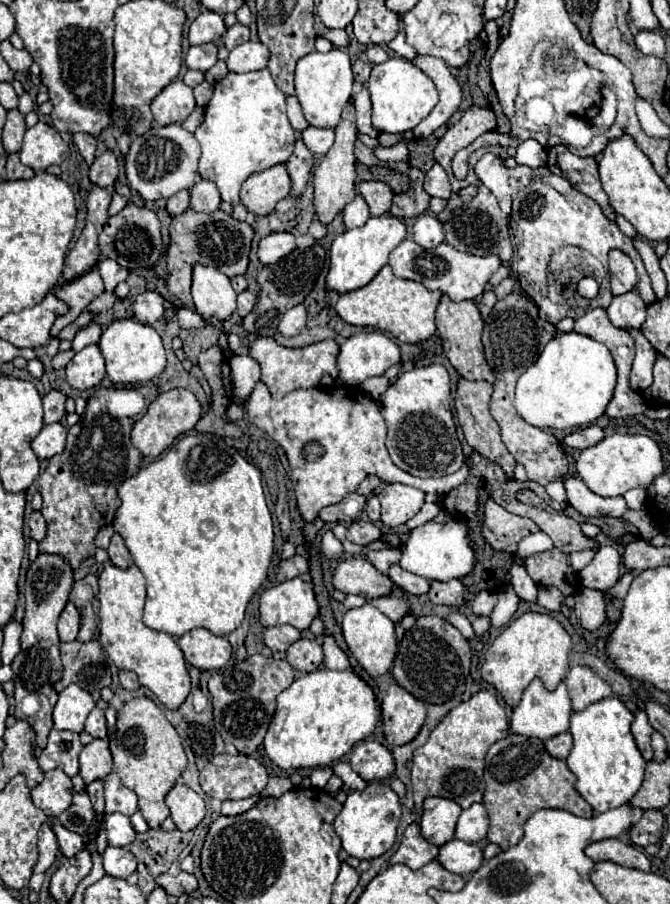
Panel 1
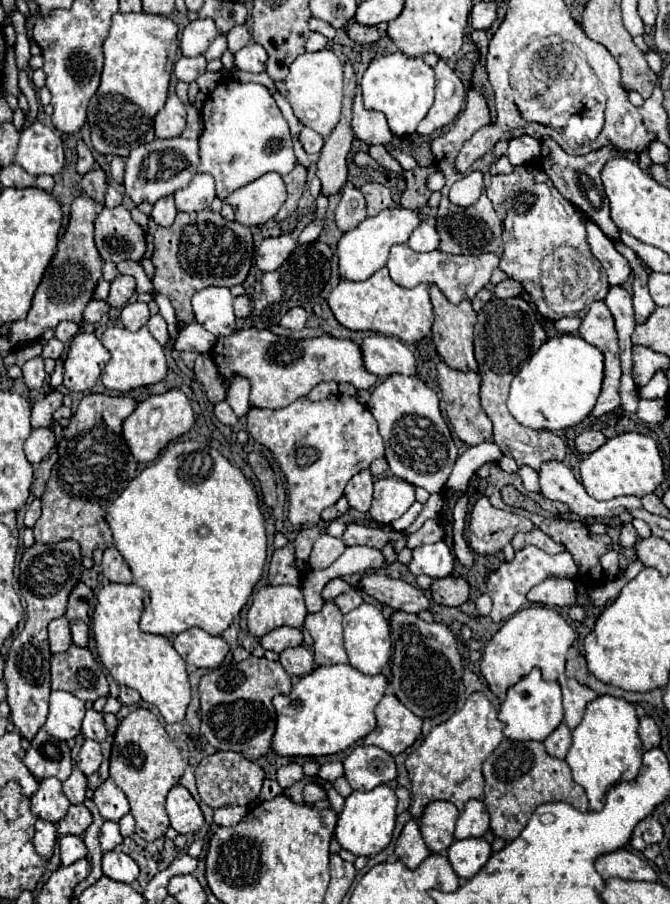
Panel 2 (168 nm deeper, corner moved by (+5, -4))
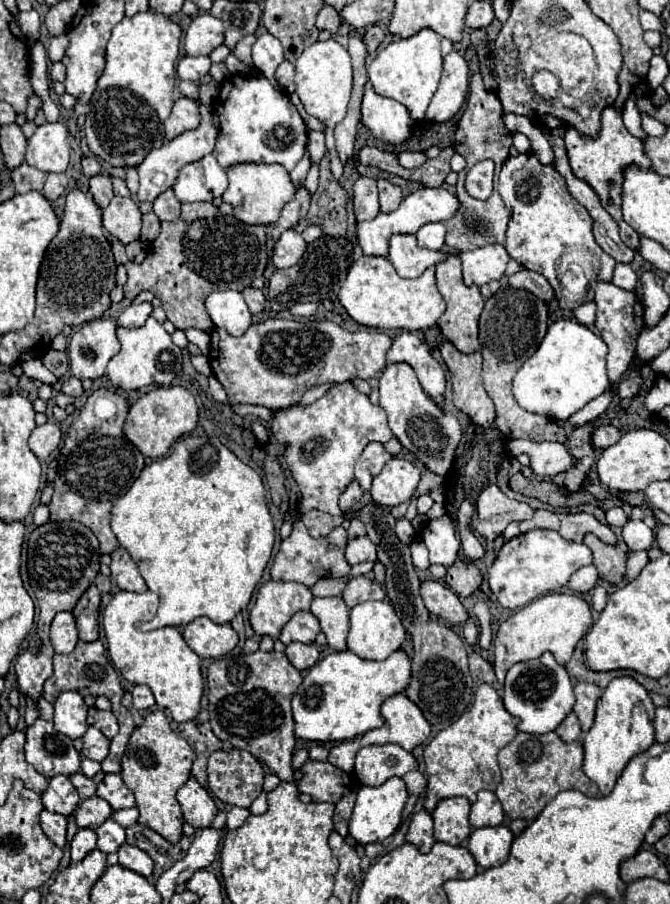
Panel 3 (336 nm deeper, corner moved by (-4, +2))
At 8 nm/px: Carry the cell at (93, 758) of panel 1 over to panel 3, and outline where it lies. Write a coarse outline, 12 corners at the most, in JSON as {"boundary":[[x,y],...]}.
{"boundary":[[88,726],[82,736],[82,754],[102,762],[108,756],[110,740]]}

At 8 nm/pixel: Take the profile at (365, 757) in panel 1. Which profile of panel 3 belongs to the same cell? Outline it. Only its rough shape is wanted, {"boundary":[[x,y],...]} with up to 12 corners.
{"boundary":[[396,744],[356,754],[356,776],[380,786],[416,770],[412,752]]}

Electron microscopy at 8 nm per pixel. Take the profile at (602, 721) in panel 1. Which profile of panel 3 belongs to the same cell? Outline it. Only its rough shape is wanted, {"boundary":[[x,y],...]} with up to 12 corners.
{"boundary":[[620,676],[584,736],[584,774],[604,796],[654,744],[648,690]]}

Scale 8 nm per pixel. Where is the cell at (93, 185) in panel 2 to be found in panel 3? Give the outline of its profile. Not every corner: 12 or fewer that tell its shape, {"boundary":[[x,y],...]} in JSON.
{"boundary":[[108,174],[90,178],[90,194],[100,208],[114,198]]}

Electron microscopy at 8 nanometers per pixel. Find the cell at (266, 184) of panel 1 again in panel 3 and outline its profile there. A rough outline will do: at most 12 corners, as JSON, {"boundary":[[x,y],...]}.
{"boundary":[[280,164],[228,166],[222,200],[244,224],[274,224],[296,194]]}

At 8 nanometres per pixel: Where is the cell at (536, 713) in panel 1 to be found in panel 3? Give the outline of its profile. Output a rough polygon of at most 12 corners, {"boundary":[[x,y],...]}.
{"boundary":[[552,652],[506,674],[504,708],[518,730],[546,734],[574,708]]}

